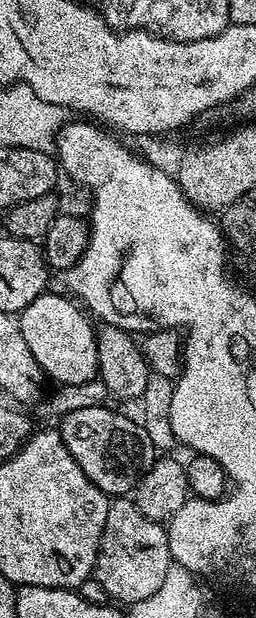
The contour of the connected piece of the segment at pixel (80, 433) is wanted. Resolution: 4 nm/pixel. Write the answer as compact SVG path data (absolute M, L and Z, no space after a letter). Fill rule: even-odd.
M108 405L83 407L82 410L70 411L59 418L58 432L70 455L74 455L78 467L82 467L86 479L90 479L90 483L94 483L102 492L109 495L131 494L144 470L154 460L152 454L154 446L151 439L145 435L143 424L139 420L131 421L124 413L115 413Z

